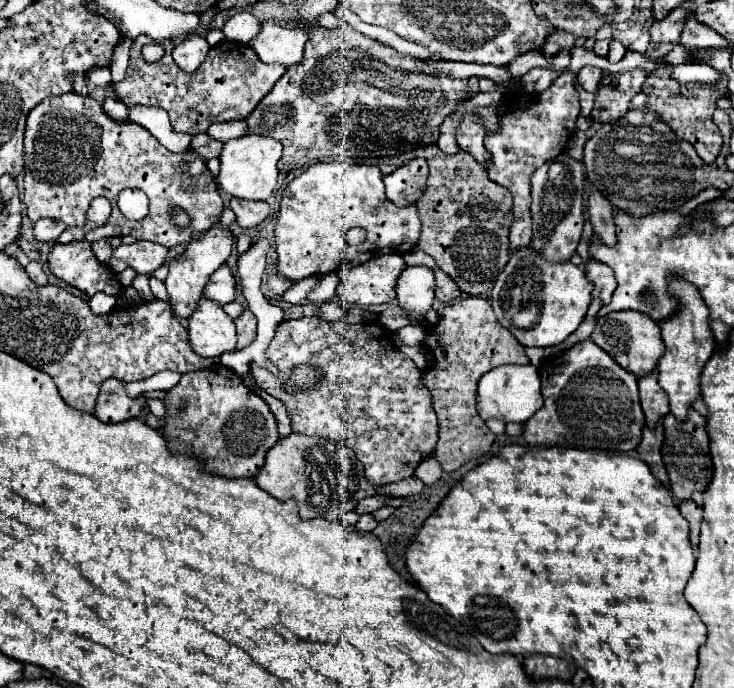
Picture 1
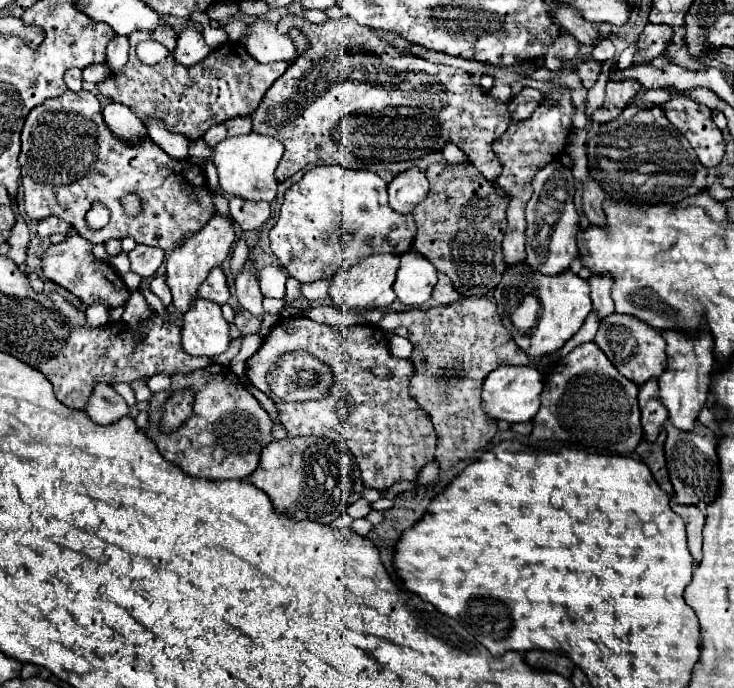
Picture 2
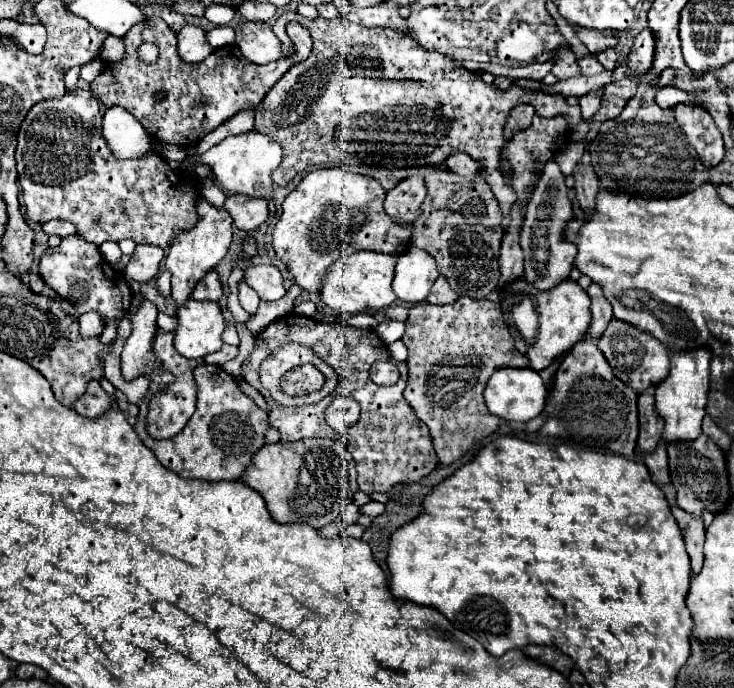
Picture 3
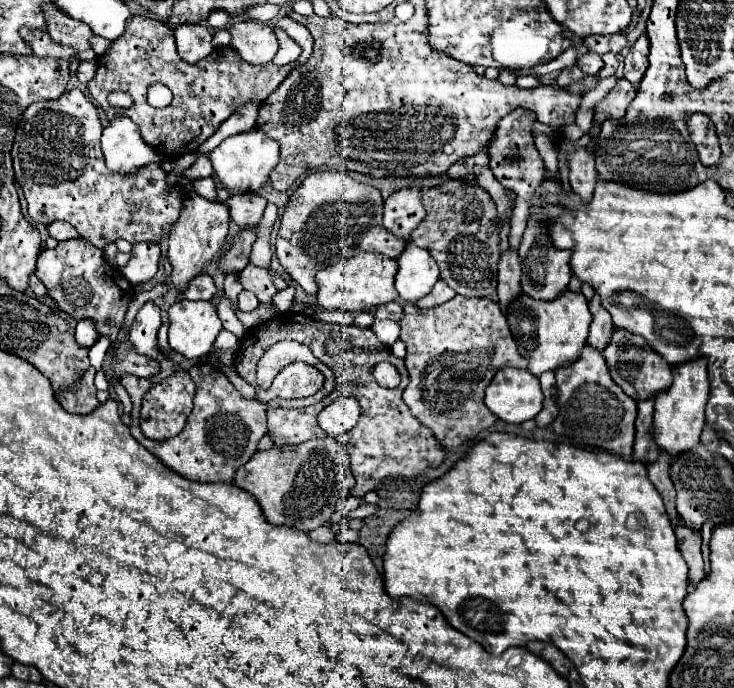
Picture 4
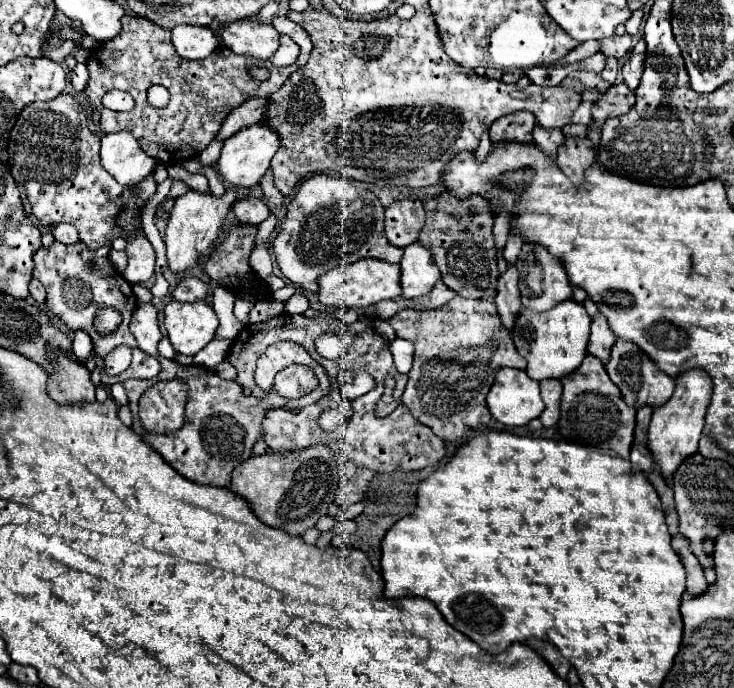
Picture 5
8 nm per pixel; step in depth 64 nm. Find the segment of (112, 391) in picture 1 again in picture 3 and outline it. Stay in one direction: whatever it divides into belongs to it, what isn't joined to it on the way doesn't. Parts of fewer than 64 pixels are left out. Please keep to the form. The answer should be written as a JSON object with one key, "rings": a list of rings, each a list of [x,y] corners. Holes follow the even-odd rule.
{"rings":[[[96,380],[88,382],[86,392],[72,406],[74,412],[78,412],[80,416],[86,416],[86,418],[96,418],[96,416],[104,414],[106,408],[110,408],[110,396],[100,388],[100,384]]]}

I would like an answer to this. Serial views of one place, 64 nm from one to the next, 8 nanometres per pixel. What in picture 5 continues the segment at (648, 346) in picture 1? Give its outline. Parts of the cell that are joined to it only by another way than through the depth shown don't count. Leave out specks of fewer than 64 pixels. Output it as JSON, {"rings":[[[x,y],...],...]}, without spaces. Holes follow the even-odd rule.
{"rings":[[[618,340],[614,344],[610,362],[606,364],[606,370],[608,370],[608,376],[612,378],[612,382],[620,388],[624,402],[634,406],[634,408],[642,408],[642,406],[658,408],[674,392],[674,380],[670,376],[664,376],[656,368],[656,364],[652,364],[652,360],[648,360],[648,356],[644,356],[644,352],[640,352],[640,348],[636,348],[636,344],[632,344],[632,342]]]}

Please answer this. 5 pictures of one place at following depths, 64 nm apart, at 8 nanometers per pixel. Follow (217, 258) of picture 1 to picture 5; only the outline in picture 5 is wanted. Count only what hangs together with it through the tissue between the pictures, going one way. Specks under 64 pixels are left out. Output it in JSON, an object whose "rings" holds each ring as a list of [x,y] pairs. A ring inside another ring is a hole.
{"rings":[[[228,188],[218,198],[210,192],[202,194],[198,190],[188,190],[184,196],[180,196],[174,202],[174,208],[172,208],[172,214],[168,218],[166,232],[164,232],[168,266],[170,266],[172,272],[188,270],[192,264],[198,262],[198,258],[200,258],[198,250],[210,250],[212,248],[212,244],[218,240],[218,232],[222,230],[226,214],[232,208],[234,200],[236,200],[236,190]]]}

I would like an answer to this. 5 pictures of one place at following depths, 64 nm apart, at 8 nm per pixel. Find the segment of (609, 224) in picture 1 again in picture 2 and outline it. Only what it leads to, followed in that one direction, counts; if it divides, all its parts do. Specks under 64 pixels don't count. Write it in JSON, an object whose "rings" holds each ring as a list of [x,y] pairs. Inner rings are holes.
{"rings":[[[588,176],[582,182],[582,210],[592,224],[604,222],[602,200],[604,200],[604,190],[600,188],[600,184],[596,184],[596,180],[592,176]]]}

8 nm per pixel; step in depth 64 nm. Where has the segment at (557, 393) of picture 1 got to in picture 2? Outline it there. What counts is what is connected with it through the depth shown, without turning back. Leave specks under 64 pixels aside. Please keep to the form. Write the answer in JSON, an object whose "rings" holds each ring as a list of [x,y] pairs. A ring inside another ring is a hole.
{"rings":[[[594,342],[580,344],[544,374],[542,408],[534,416],[530,440],[560,440],[576,450],[630,456],[642,440],[636,398],[636,384],[624,380]]]}

